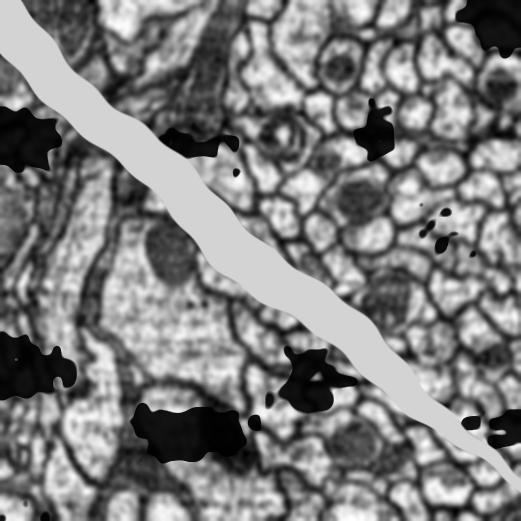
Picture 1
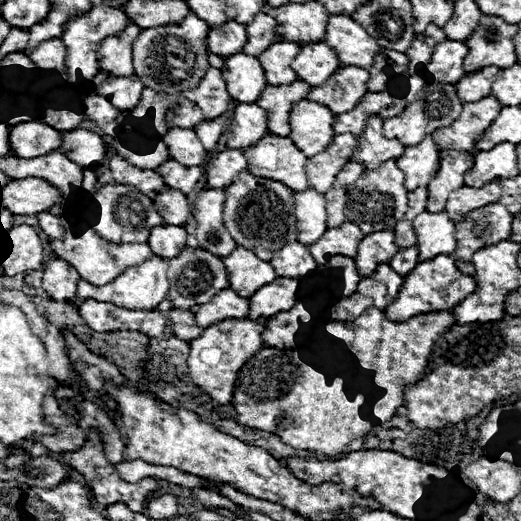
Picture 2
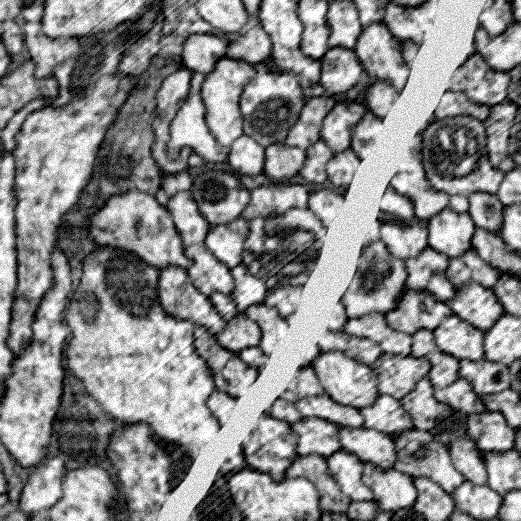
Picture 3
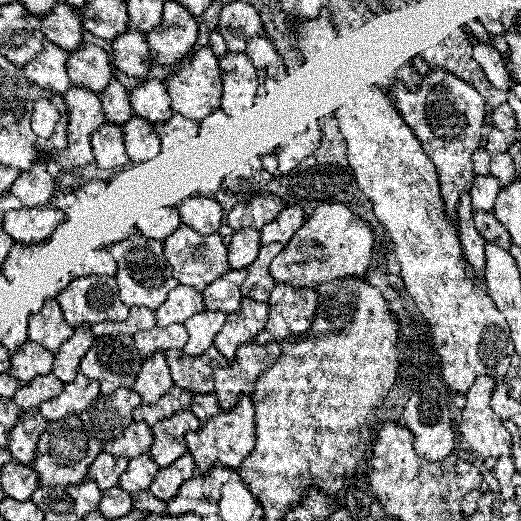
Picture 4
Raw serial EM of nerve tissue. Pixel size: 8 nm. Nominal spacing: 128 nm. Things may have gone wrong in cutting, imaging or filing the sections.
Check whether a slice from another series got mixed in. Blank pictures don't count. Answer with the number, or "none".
none

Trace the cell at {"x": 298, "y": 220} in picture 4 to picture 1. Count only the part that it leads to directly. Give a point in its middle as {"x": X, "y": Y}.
{"x": 267, "y": 177}

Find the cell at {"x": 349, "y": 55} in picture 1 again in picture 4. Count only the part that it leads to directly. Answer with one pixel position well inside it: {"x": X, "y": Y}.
{"x": 196, "y": 90}

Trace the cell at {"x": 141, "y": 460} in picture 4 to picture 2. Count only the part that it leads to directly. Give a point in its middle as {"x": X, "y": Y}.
{"x": 461, "y": 202}

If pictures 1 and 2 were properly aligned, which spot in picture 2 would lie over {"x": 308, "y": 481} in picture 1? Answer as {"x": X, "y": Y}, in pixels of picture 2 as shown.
{"x": 510, "y": 278}

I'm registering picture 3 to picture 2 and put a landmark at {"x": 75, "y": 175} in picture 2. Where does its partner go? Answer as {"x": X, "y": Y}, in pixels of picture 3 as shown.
{"x": 308, "y": 53}

